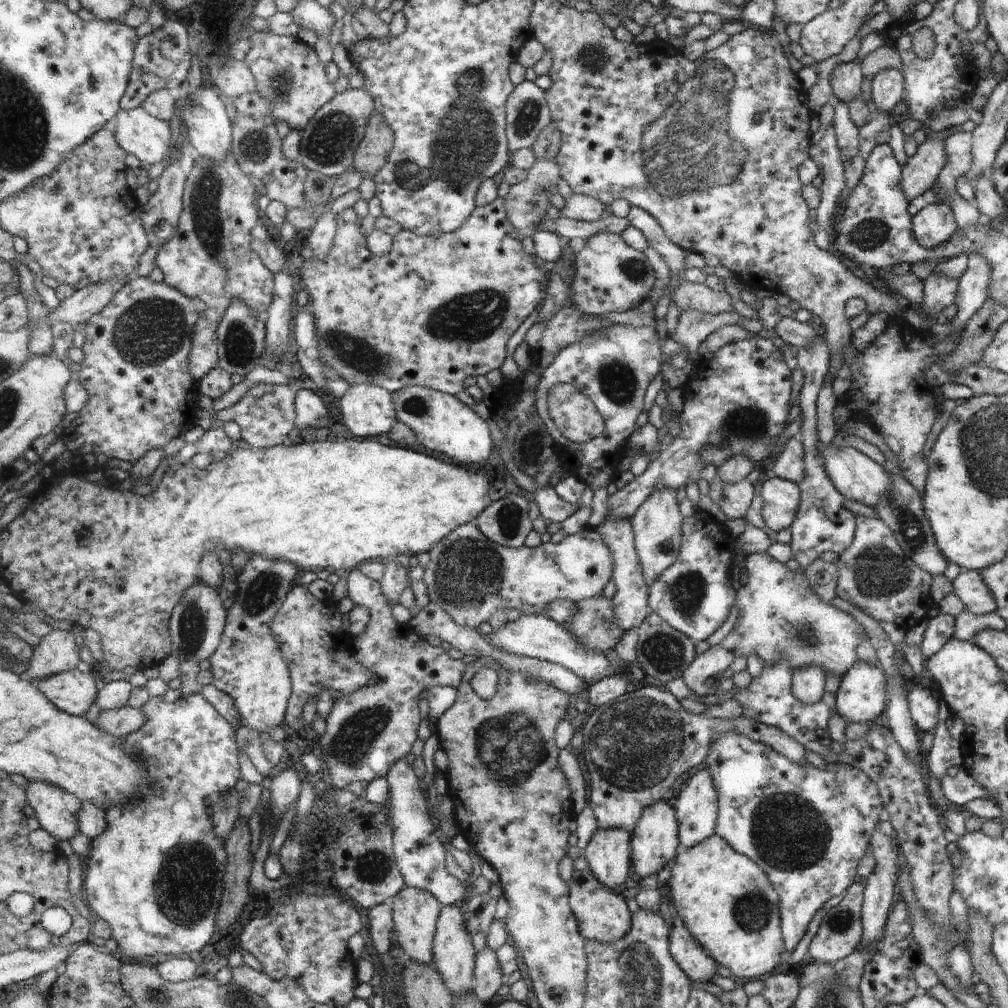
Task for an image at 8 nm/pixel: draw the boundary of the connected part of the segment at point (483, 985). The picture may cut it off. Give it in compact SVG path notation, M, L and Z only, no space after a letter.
M489 948L477 954L476 985L473 994L482 1005L487 1004L504 985L502 969L495 952Z

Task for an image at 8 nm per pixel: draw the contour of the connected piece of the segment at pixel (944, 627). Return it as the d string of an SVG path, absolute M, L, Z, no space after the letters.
M940 613L934 618L928 618L927 628L923 634L920 648L923 659L936 654L950 639L954 632L954 618Z

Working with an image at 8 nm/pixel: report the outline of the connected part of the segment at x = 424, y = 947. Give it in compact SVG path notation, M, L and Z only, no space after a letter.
M408 887L397 894L390 904L394 911L394 924L398 934L397 943L411 960L423 965L434 964L434 941L438 932L438 921L445 904L431 892Z

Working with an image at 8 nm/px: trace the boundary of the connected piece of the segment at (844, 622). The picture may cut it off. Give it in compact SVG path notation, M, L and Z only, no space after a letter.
M767 552L752 553L744 556L743 559L747 582L743 586L737 585L736 588L735 604L739 609L739 618L736 619L729 634L719 644L697 654L693 664L683 674L682 680L695 692L695 695L708 695L713 676L728 668L735 657L747 657L749 654L755 654L763 660L763 663L784 661L791 671L799 668L816 667L825 676L843 677L847 670L858 662L856 647L862 639L867 638L861 624L851 614L838 610L835 606L831 606L830 602L823 602L815 592L811 592L803 574L797 570L789 570L785 564L780 564Z

